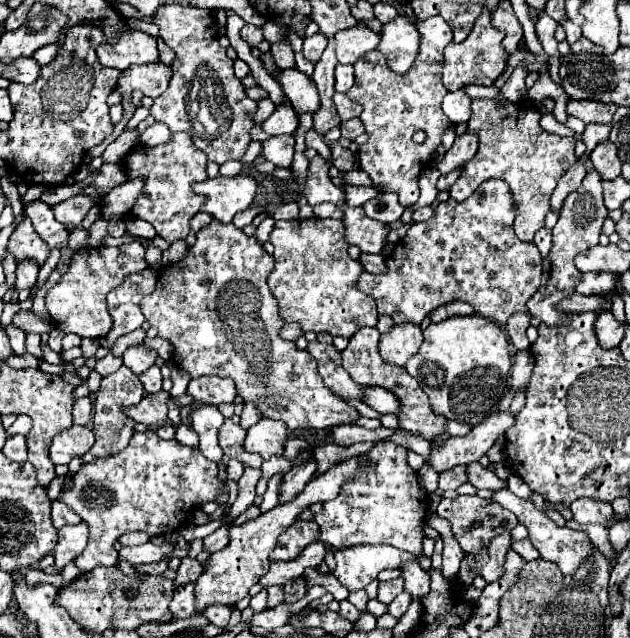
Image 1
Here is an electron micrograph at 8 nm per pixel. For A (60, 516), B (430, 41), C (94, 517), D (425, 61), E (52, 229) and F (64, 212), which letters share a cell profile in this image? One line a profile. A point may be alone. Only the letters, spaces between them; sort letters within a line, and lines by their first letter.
A
B D
C
E
F

